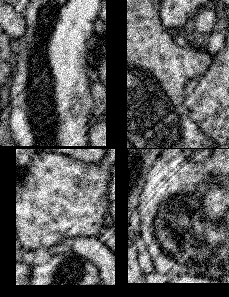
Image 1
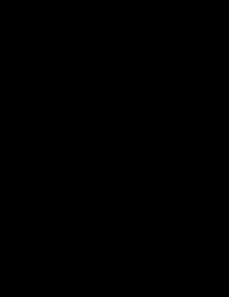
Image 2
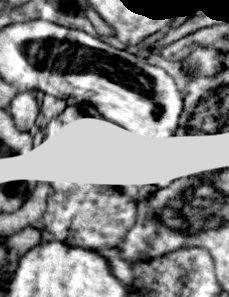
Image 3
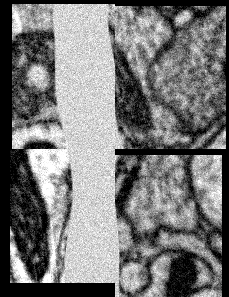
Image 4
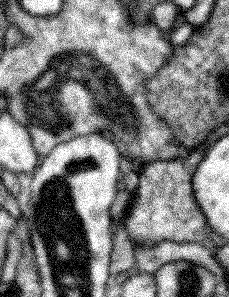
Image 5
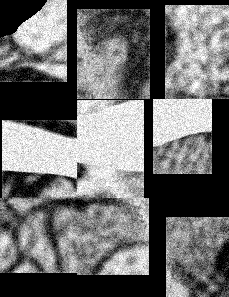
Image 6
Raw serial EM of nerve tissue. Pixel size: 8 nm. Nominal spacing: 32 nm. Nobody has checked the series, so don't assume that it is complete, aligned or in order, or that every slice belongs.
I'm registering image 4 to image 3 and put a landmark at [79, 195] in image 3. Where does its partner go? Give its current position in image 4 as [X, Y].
[151, 203]

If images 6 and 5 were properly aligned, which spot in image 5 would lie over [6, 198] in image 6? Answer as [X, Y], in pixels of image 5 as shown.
[108, 271]

